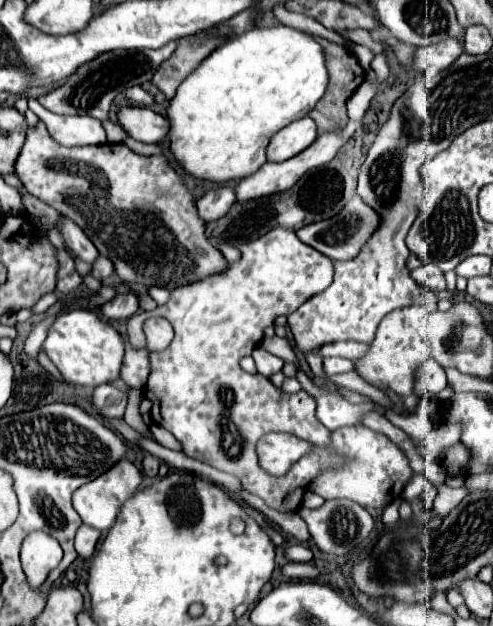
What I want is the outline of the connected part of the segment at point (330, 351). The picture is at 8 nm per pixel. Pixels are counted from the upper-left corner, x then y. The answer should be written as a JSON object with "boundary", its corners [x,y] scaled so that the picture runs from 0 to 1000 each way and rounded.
{"boundary":[[[690,545],[690,548],[669,548],[645,558],[645,567],[653,573],[661,570],[702,570],[710,577],[726,577],[730,570],[738,570],[738,564],[746,561],[746,551],[738,548],[722,548],[722,545]]]}

